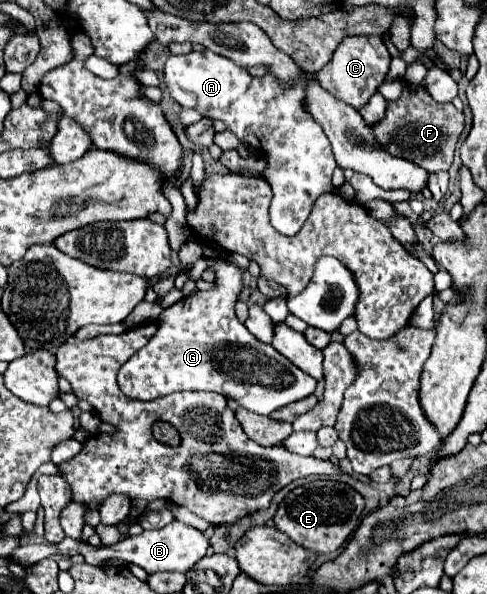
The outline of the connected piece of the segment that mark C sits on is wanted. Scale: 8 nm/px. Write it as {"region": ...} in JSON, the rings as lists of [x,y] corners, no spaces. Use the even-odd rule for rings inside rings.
{"region":[[[349,36],[335,50],[335,56],[327,64],[327,68],[323,68],[317,74],[317,80],[337,100],[343,100],[353,108],[361,108],[377,92],[377,86],[383,84],[387,72],[389,72],[389,60],[385,60],[385,44],[381,38]]]}

